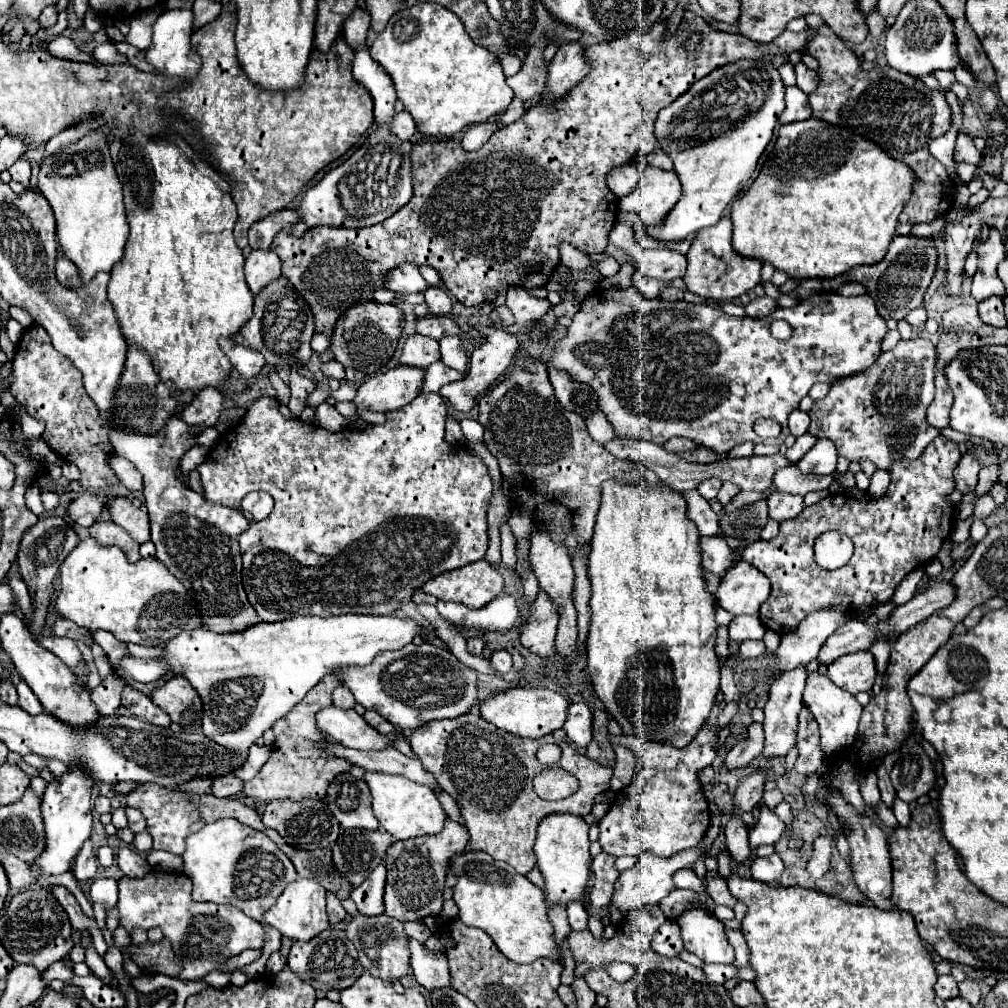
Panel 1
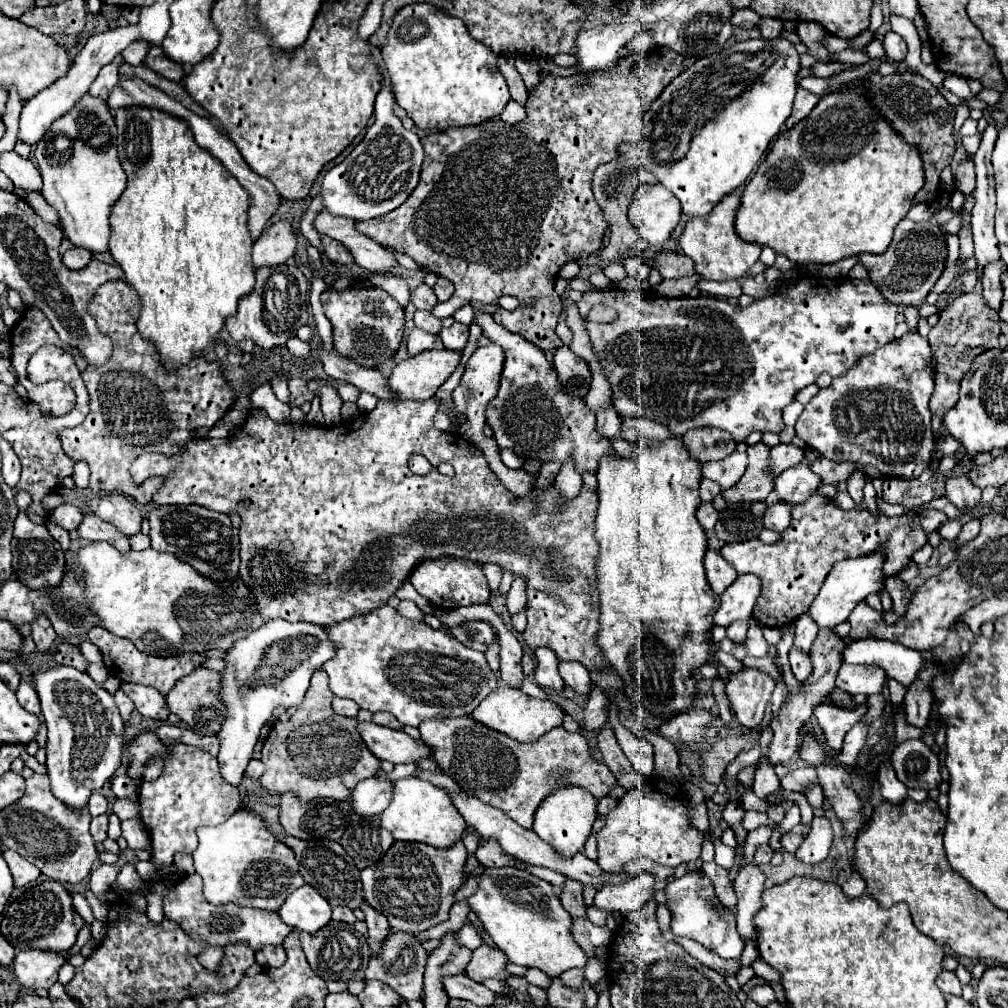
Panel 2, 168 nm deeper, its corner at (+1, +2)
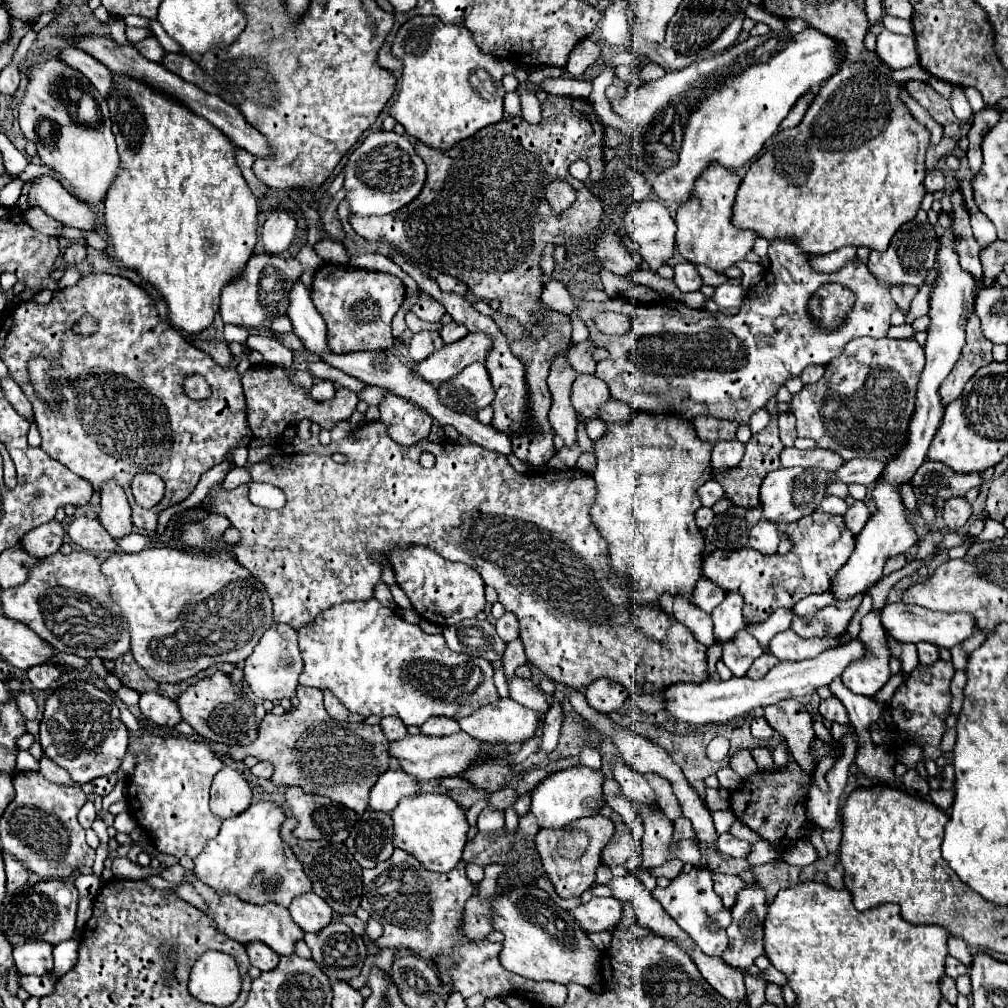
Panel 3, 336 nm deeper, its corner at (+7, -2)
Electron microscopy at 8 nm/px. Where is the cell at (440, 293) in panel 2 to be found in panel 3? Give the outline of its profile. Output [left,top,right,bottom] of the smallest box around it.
[437,274,467,294]

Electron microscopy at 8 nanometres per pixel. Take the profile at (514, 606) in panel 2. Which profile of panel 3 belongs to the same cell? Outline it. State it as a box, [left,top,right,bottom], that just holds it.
[495,612,519,642]

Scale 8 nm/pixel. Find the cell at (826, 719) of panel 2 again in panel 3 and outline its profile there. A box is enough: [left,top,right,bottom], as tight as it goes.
[819,696,849,724]

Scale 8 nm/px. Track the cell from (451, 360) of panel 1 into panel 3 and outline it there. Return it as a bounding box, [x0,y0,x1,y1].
[441,322,467,344]

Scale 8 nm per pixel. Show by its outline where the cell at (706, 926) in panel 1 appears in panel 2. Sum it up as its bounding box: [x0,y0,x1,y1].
[665,872,743,960]

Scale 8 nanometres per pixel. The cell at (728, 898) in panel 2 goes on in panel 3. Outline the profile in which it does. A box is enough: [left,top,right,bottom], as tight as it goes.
[713,874,745,908]

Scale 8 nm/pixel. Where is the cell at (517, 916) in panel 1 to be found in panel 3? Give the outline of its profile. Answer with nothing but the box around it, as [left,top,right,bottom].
[495,888,601,986]

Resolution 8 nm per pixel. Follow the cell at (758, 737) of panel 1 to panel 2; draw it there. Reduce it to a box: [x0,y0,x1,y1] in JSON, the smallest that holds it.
[725,668,775,732]

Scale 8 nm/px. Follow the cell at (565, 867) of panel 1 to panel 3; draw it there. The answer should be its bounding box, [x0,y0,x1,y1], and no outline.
[531,766,603,828]

